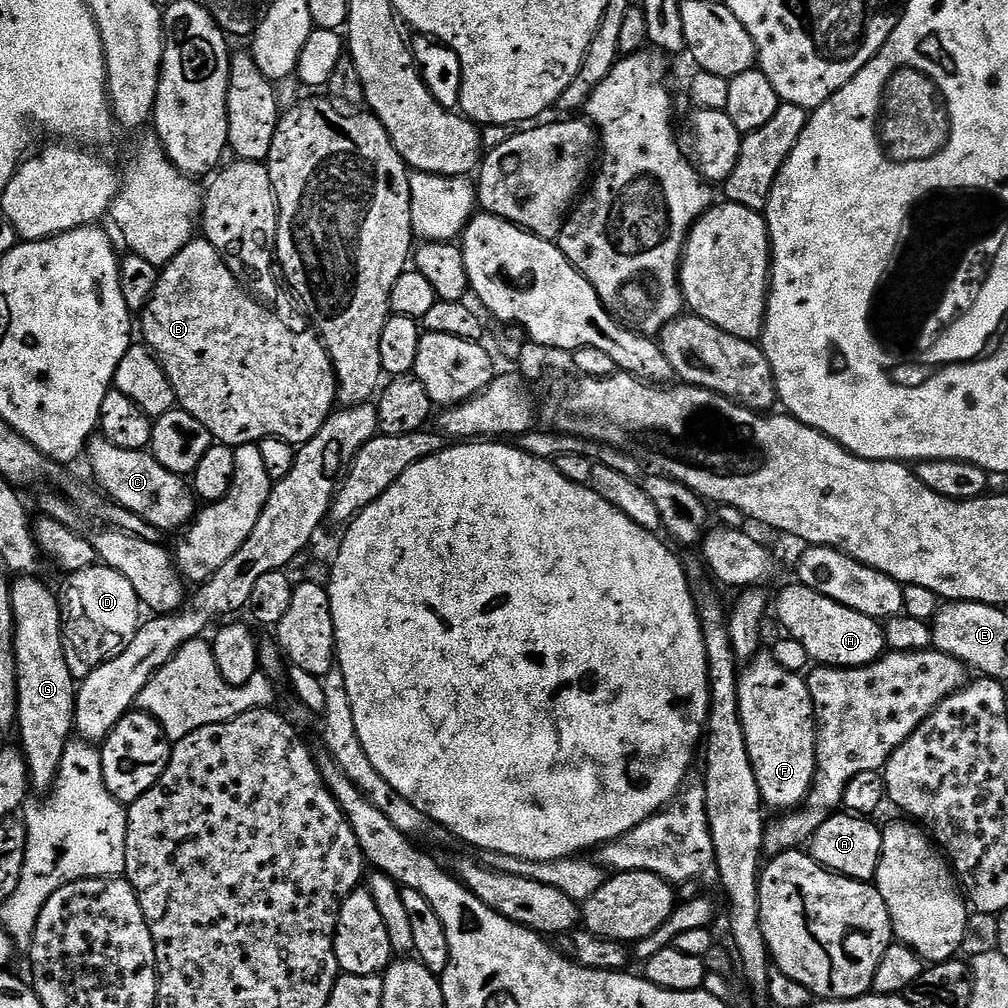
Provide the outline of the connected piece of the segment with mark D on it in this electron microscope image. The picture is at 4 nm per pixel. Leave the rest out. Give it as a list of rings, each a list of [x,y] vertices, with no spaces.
[[[95,564],[80,571],[69,573],[66,582],[58,592],[60,602],[60,620],[63,622],[63,653],[66,666],[75,681],[88,677],[94,669],[111,656],[116,656],[134,638],[142,622],[142,605],[134,591],[134,586],[122,574],[112,567]]]

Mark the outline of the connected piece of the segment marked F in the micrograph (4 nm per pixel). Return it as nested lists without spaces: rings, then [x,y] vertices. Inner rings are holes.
[[[761,650],[743,665],[739,673],[738,682],[738,706],[740,707],[740,717],[742,718],[742,730],[746,734],[746,750],[750,754],[750,766],[754,766],[754,778],[758,782],[760,796],[764,799],[765,805],[769,809],[780,808],[776,810],[795,810],[803,804],[812,791],[812,786],[816,782],[816,707],[812,701],[812,695],[808,689],[807,679],[801,673],[791,672],[778,664],[772,656],[771,651]]]

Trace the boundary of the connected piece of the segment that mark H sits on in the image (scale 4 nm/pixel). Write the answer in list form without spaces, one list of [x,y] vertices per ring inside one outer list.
[[[799,582],[788,584],[774,596],[774,616],[780,619],[787,635],[793,640],[802,642],[802,650],[806,650],[809,661],[826,668],[861,668],[873,664],[885,655],[885,625],[879,620],[870,618],[858,610],[850,610],[850,606],[842,606],[842,602],[834,602],[834,598],[826,598],[826,594],[818,594],[810,586]]]

